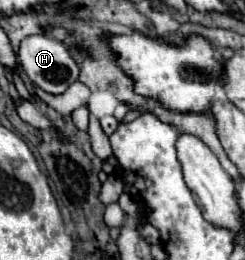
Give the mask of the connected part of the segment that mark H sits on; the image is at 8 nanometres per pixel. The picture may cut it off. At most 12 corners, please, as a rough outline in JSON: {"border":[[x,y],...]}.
{"border":[[34,34],[20,44],[26,76],[50,94],[78,80],[68,46]]}

